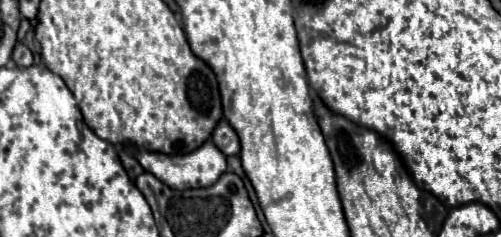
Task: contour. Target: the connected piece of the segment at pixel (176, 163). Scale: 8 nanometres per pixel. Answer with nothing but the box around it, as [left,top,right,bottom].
[136,141,226,191]

